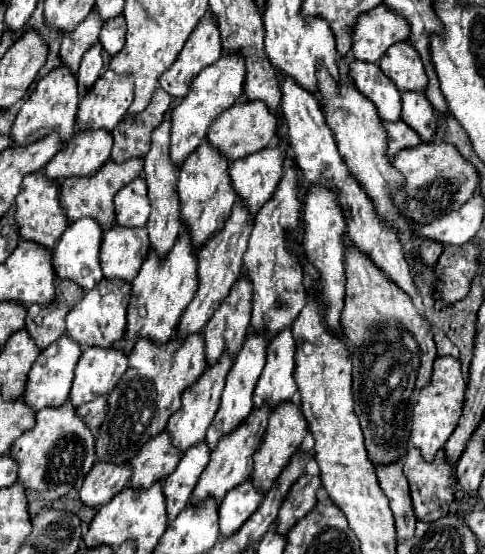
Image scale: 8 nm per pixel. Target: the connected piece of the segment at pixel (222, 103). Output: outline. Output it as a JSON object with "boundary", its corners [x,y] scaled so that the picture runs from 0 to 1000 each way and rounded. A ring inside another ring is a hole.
{"boundary":[[[462,97],[449,112],[421,123],[404,141],[400,152],[392,152],[392,166],[351,199],[351,289],[363,303],[375,300],[375,292],[416,260],[425,249],[425,238],[433,224],[454,209],[462,199],[470,199],[495,173],[503,155],[507,119],[503,105],[495,97]]]}

